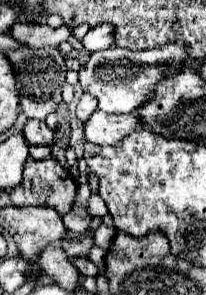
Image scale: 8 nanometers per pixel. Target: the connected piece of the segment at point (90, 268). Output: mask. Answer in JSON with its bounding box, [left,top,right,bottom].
[71,258,97,276]

